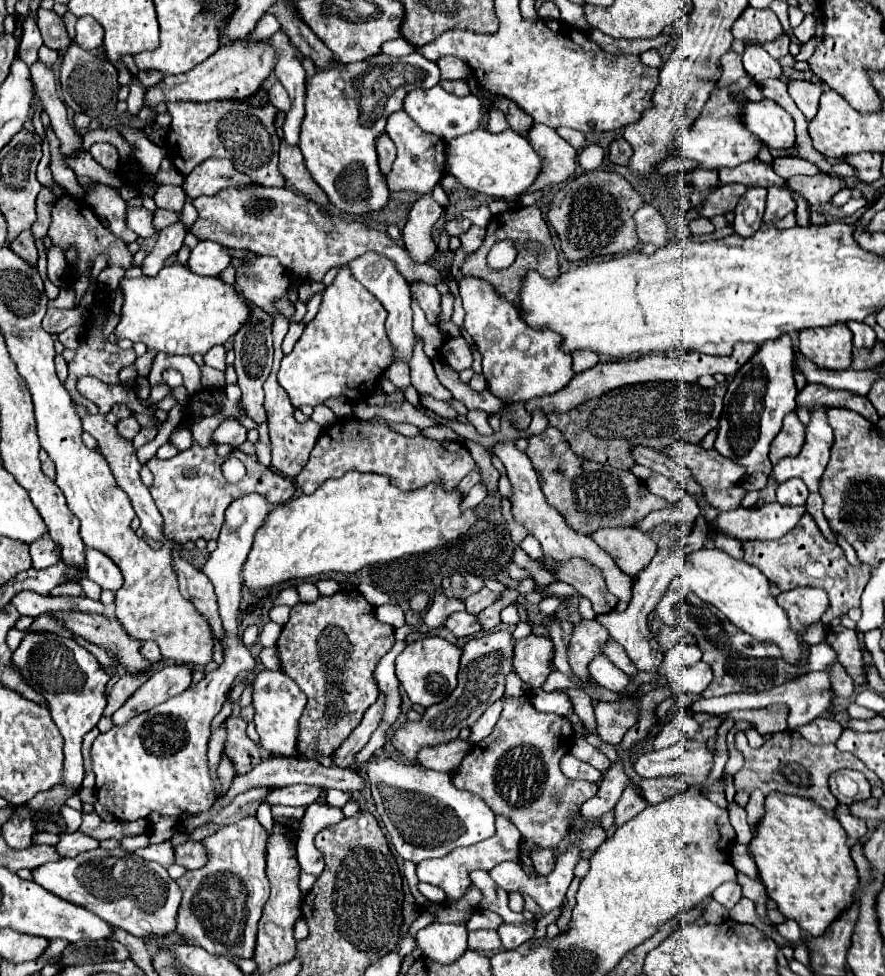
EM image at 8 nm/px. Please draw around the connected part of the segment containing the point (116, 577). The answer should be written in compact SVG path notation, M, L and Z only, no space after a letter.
M85 549L85 567L87 567L87 577L95 581L101 589L111 589L117 591L123 585L123 575L119 567L101 551L97 549Z

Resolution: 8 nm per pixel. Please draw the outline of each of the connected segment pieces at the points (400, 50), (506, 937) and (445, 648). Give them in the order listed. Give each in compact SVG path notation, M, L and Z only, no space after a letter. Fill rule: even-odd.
M387 43L387 45L383 45L383 53L395 55L395 57L407 55L407 53L411 53L413 49L415 49L415 47L413 47L411 43Z
M503 923L499 929L497 929L499 937L501 937L501 943L503 943L503 949L515 949L519 947L521 943L529 941L535 933L535 927L529 927L529 925L509 925L509 923Z
M437 635L423 637L423 639L409 643L403 649L403 653L399 653L399 657L395 661L395 675L413 703L429 707L429 705L435 705L435 703L447 699L447 695L455 689L459 657L461 657L461 651L447 639L437 637Z

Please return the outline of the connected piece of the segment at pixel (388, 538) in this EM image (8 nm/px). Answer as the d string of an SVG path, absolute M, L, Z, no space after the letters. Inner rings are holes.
M347 471L343 477L327 479L315 493L301 495L297 499L277 505L259 527L247 563L243 567L243 579L249 589L273 587L289 579L303 579L321 573L355 573L367 565L379 561L393 561L405 555L423 553L441 547L459 535L467 533L477 523L473 509L461 507L463 495L457 489L445 491L443 485L429 483L423 489L401 491L391 485L387 475Z

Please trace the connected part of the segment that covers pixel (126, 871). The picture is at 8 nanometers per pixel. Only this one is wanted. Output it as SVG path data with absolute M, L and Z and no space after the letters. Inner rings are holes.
M99 847L79 857L47 863L33 871L33 879L53 895L93 911L113 927L125 929L139 939L149 939L151 935L165 937L177 927L177 909L181 903L177 883L159 863L145 861L123 847L111 851Z

